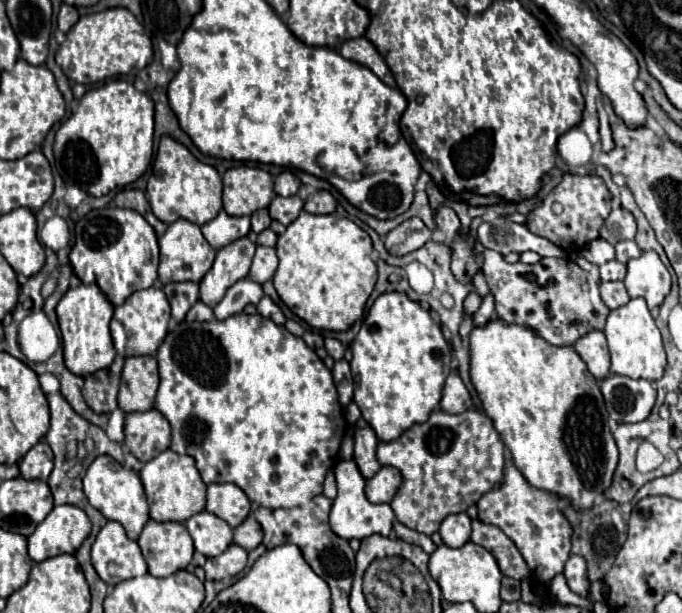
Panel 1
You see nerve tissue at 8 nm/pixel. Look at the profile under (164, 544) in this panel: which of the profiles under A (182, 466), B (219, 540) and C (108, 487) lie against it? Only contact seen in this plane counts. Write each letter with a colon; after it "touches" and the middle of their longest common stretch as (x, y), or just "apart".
A: touches (167, 521)
B: touches (190, 536)
C: touches (143, 528)

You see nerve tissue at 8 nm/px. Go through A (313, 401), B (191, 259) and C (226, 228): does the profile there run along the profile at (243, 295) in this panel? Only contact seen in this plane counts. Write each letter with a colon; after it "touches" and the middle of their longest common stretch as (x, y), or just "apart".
A: touches (227, 317)
B: apart
C: apart

